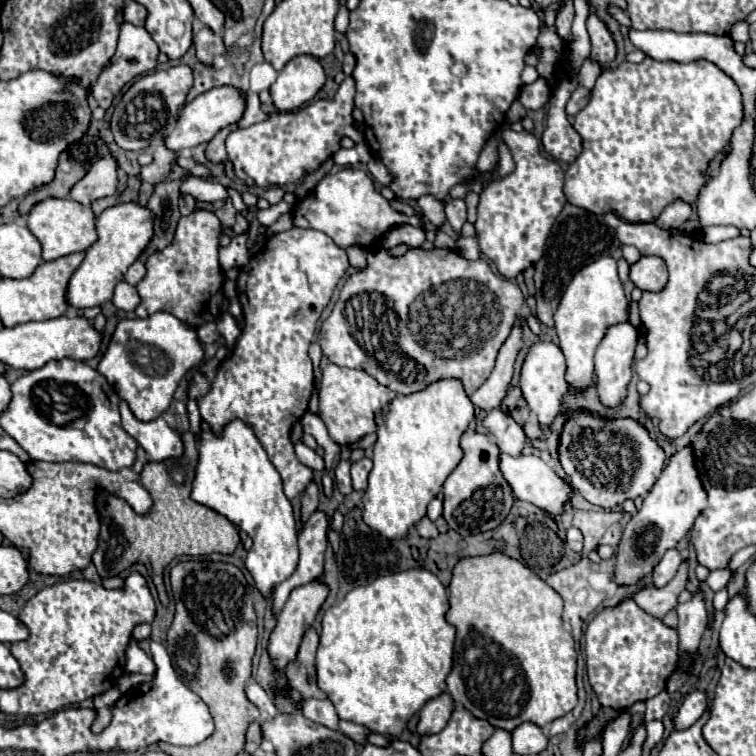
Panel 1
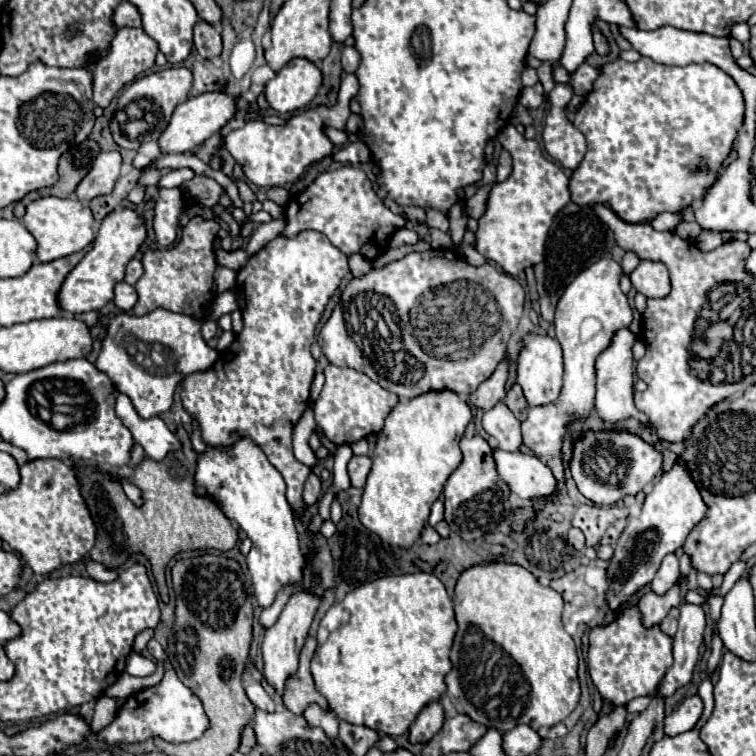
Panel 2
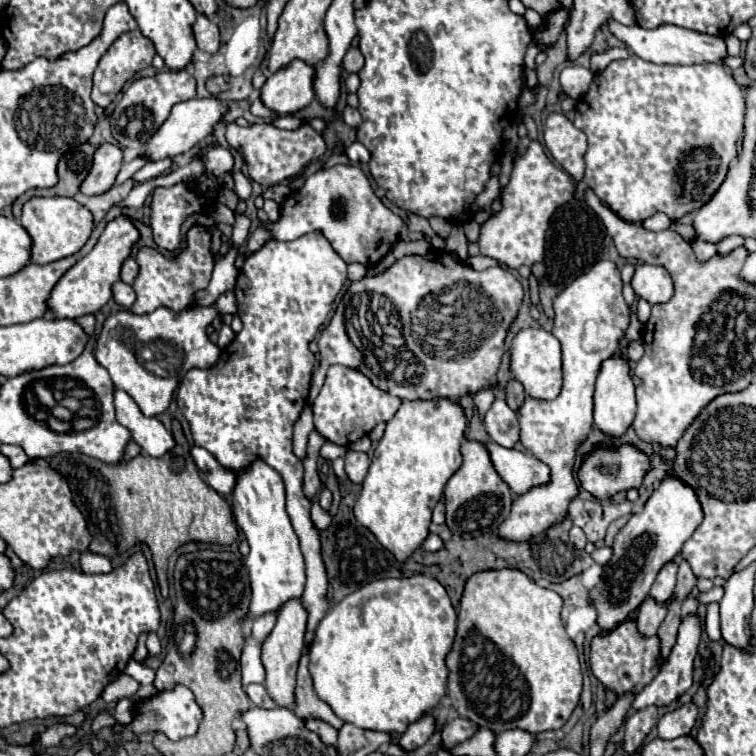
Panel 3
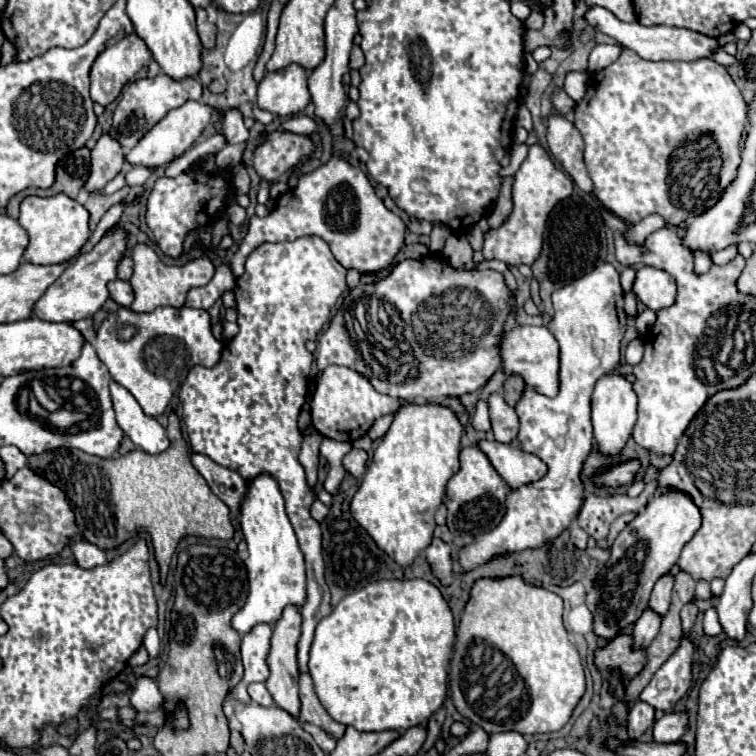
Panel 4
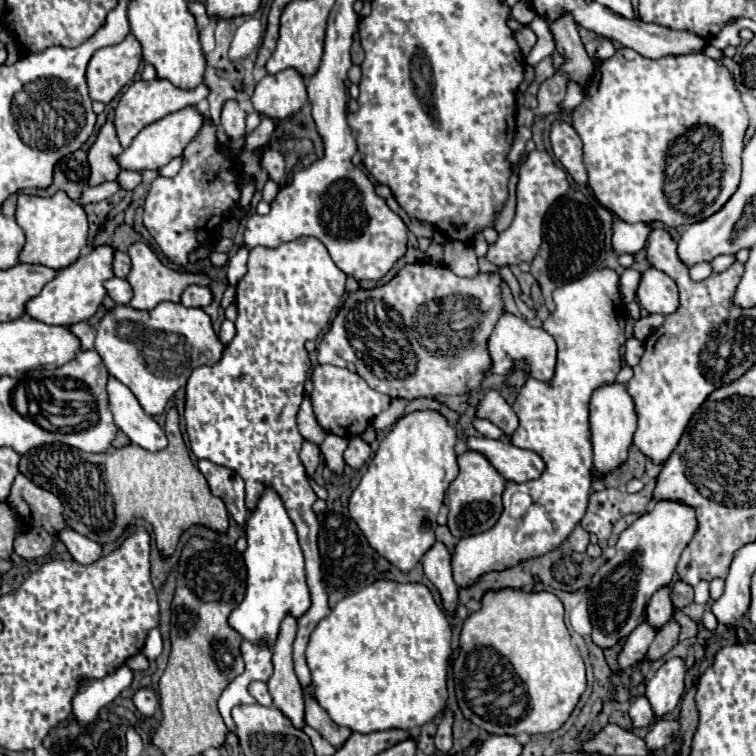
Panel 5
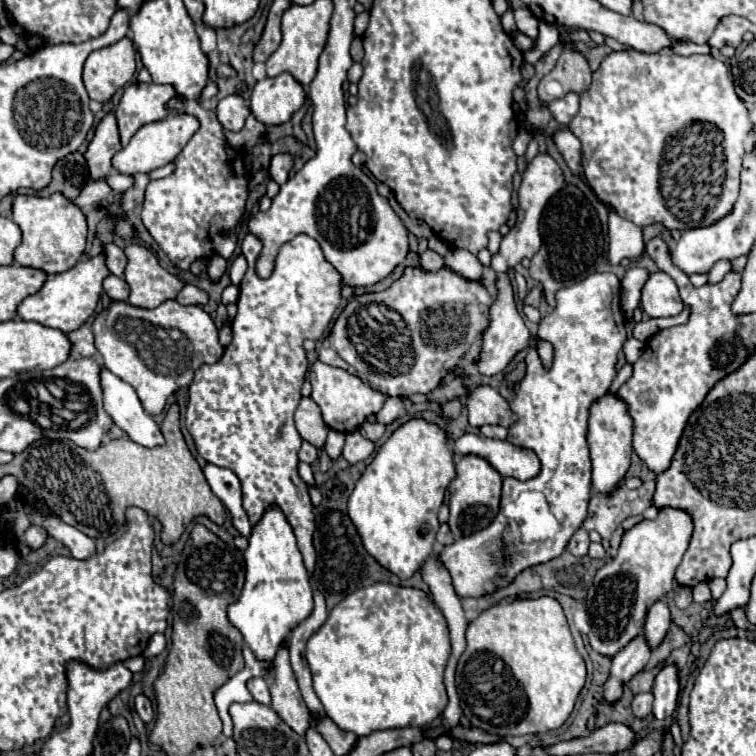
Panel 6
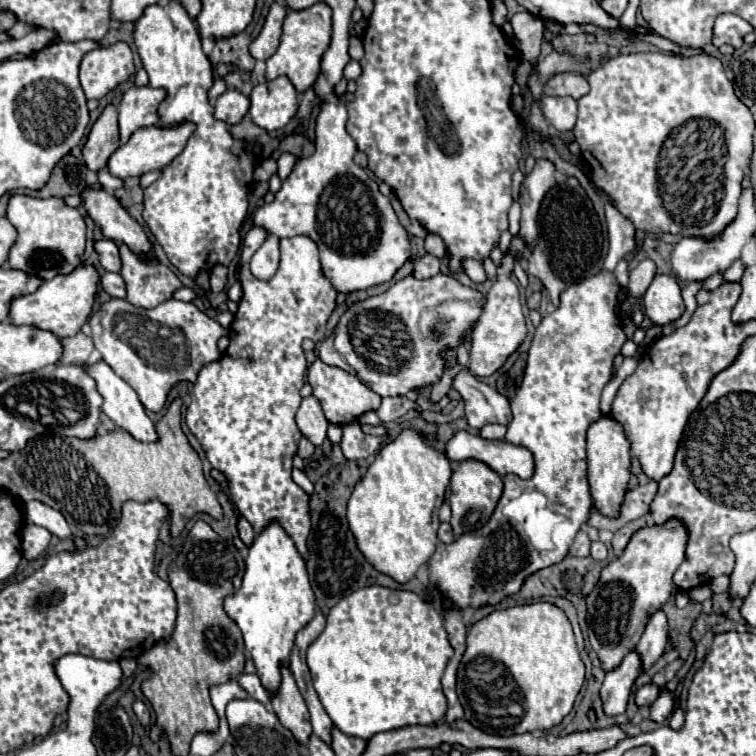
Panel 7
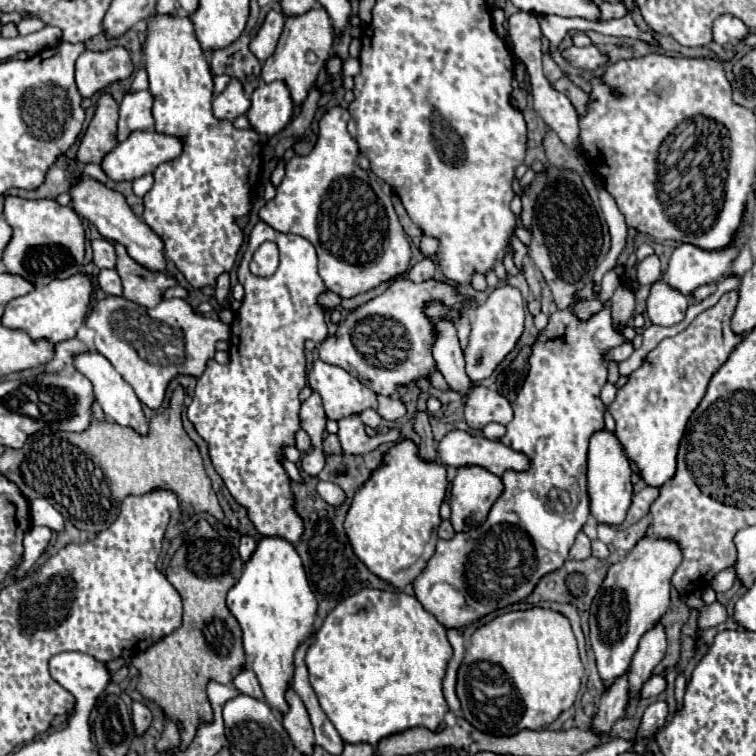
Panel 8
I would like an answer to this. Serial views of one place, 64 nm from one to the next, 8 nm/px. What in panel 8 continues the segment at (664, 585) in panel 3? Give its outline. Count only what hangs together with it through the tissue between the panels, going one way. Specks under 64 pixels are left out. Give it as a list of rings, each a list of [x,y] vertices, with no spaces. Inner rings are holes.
[[[656,624],[640,640],[640,646],[638,646],[636,654],[634,654],[634,660],[632,660],[632,666],[630,666],[630,672],[628,672],[628,696],[630,696],[630,702],[634,698],[640,698],[640,688],[652,676],[652,670],[662,660],[664,652],[666,652],[666,634],[664,634],[662,624]]]

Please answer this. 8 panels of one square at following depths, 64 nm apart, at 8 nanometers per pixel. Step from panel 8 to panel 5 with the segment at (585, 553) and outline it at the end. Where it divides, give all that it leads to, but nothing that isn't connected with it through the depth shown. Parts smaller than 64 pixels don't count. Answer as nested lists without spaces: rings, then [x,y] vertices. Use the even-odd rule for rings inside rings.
[[[576,526],[574,532],[568,536],[568,542],[570,542],[570,546],[572,546],[574,552],[586,552],[586,548],[588,548],[588,544],[590,544],[588,532],[584,532],[584,528]]]

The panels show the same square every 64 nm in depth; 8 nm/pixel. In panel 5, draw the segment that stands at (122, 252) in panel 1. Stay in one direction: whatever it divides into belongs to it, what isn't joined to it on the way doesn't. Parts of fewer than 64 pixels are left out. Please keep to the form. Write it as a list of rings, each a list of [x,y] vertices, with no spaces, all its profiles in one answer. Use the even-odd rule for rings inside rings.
[[[98,246],[90,254],[80,256],[68,268],[56,272],[56,276],[42,288],[42,292],[32,300],[28,300],[26,316],[36,318],[44,324],[54,324],[64,328],[70,328],[72,324],[78,324],[78,322],[86,322],[98,310],[98,306],[106,296],[106,288],[102,282],[114,276],[112,258],[114,258],[112,246]]]

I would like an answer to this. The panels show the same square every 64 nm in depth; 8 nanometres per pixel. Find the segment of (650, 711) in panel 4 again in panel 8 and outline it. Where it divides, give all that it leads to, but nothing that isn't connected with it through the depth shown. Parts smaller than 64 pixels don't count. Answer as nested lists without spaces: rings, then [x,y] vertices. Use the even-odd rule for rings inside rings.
[[[654,674],[642,688],[642,698],[652,698],[652,696],[658,696],[666,690],[666,676],[662,674]]]

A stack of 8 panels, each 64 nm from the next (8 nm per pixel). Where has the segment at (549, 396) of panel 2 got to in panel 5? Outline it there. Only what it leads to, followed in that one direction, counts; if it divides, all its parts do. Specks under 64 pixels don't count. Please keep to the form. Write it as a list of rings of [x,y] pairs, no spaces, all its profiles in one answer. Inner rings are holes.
[[[504,310],[500,320],[496,322],[496,328],[492,330],[492,334],[488,338],[488,354],[492,360],[492,368],[490,368],[492,374],[506,374],[514,364],[530,364],[532,376],[536,380],[548,382],[554,376],[556,342],[552,340],[552,336],[548,332],[544,332],[542,328],[528,326],[524,318],[518,318],[512,312]]]

